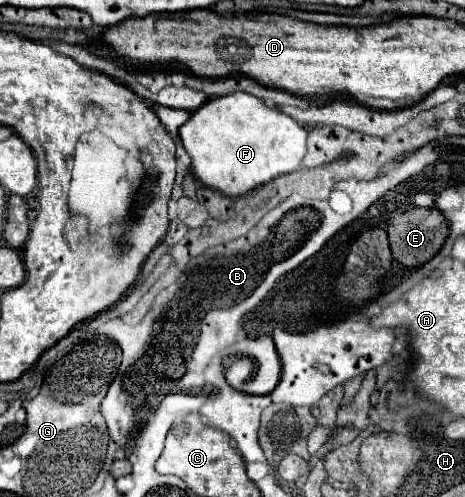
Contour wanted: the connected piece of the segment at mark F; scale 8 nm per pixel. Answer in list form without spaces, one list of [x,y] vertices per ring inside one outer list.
[[[241,91],[207,101],[181,125],[179,139],[191,157],[193,175],[227,197],[241,197],[283,173],[297,171],[307,151],[305,127]]]

